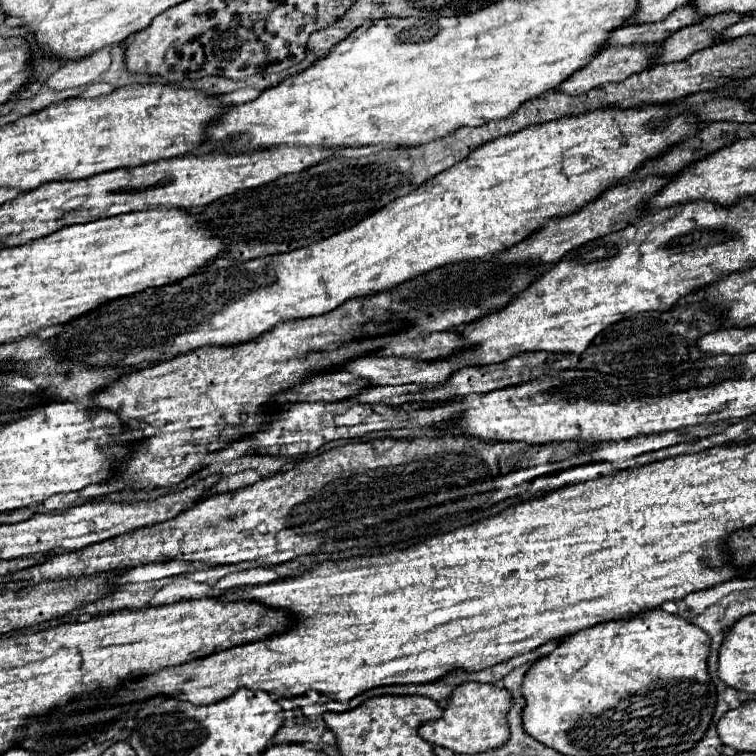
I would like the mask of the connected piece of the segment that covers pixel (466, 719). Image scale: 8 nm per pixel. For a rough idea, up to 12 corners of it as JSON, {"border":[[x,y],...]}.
{"border":[[465,683],[419,735],[455,753],[509,741],[505,687]]}

